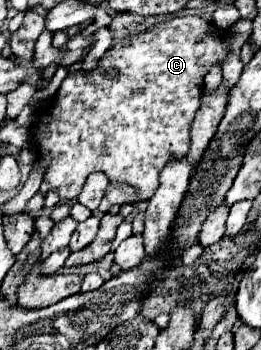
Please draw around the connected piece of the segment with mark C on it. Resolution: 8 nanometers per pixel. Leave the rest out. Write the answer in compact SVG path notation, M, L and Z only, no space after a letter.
M181 16L181 18L173 18L173 20L167 20L167 22L161 22L161 24L155 24L153 28L145 30L145 32L139 32L135 36L125 36L117 46L109 48L103 58L99 60L97 68L93 70L77 70L77 72L69 72L67 78L61 82L59 90L55 92L53 98L49 98L47 102L43 104L37 104L35 106L35 122L31 126L31 148L35 150L37 154L37 162L41 162L45 166L45 174L43 174L43 180L51 186L51 190L55 190L59 194L61 200L73 200L79 196L87 176L91 172L105 172L109 176L109 180L113 182L127 182L131 186L135 186L139 190L139 200L147 200L153 196L153 190L157 190L159 186L159 172L161 168L173 160L173 158L181 158L187 154L189 150L189 122L193 122L193 114L197 110L197 102L201 98L201 90L203 90L203 76L209 72L209 66L213 62L223 62L225 54L227 54L227 38L217 38L213 40L209 36L209 30L213 28L211 22L199 18L199 16Z

